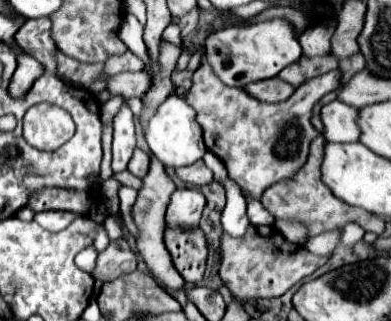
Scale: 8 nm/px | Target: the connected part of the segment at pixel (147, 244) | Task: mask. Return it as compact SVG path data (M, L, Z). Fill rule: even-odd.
M152 158L152 164L150 164L150 172L146 174L144 178L144 186L142 190L138 192L138 200L134 204L134 220L140 228L140 238L138 238L138 250L146 262L146 266L150 268L150 274L162 282L164 286L170 286L170 288L182 288L184 286L184 278L178 274L178 270L174 268L172 260L170 260L170 254L162 242L162 234L164 234L164 212L166 212L166 206L168 206L168 200L172 196L172 192L176 190L176 184L172 182L172 178L166 174L164 166L160 164L160 160Z

